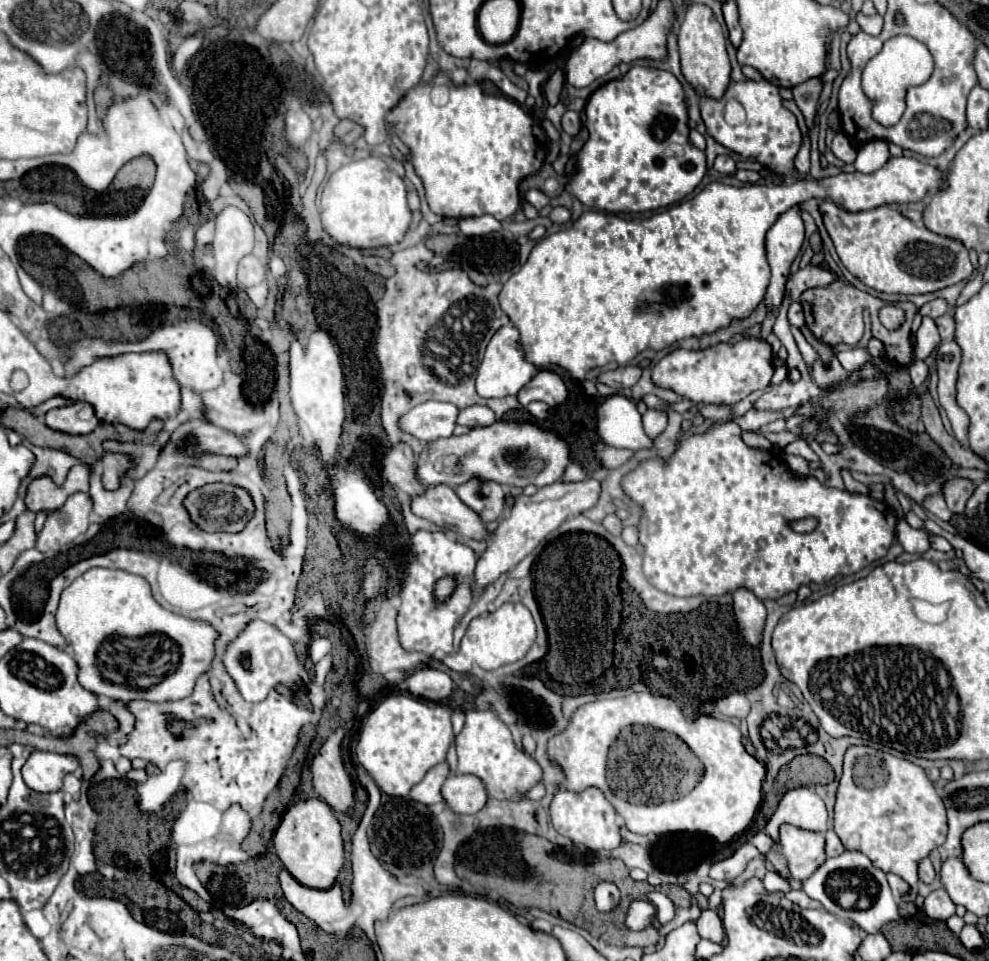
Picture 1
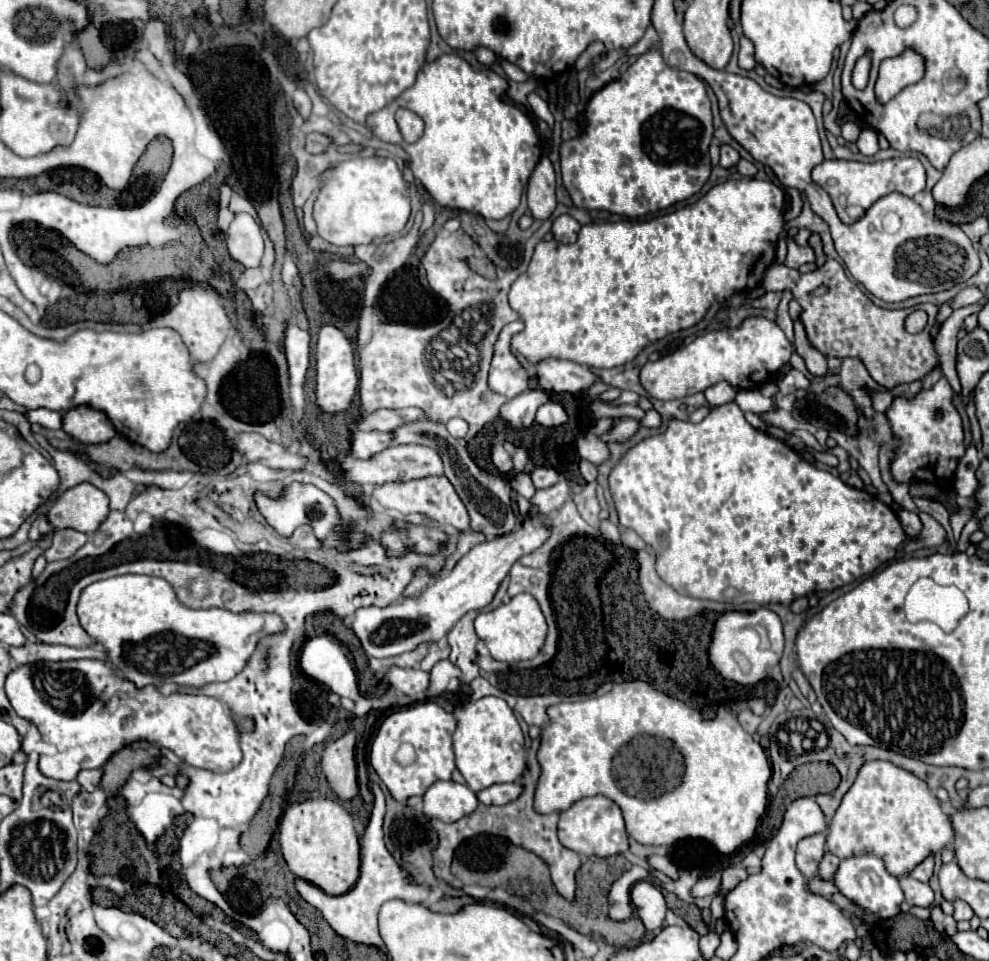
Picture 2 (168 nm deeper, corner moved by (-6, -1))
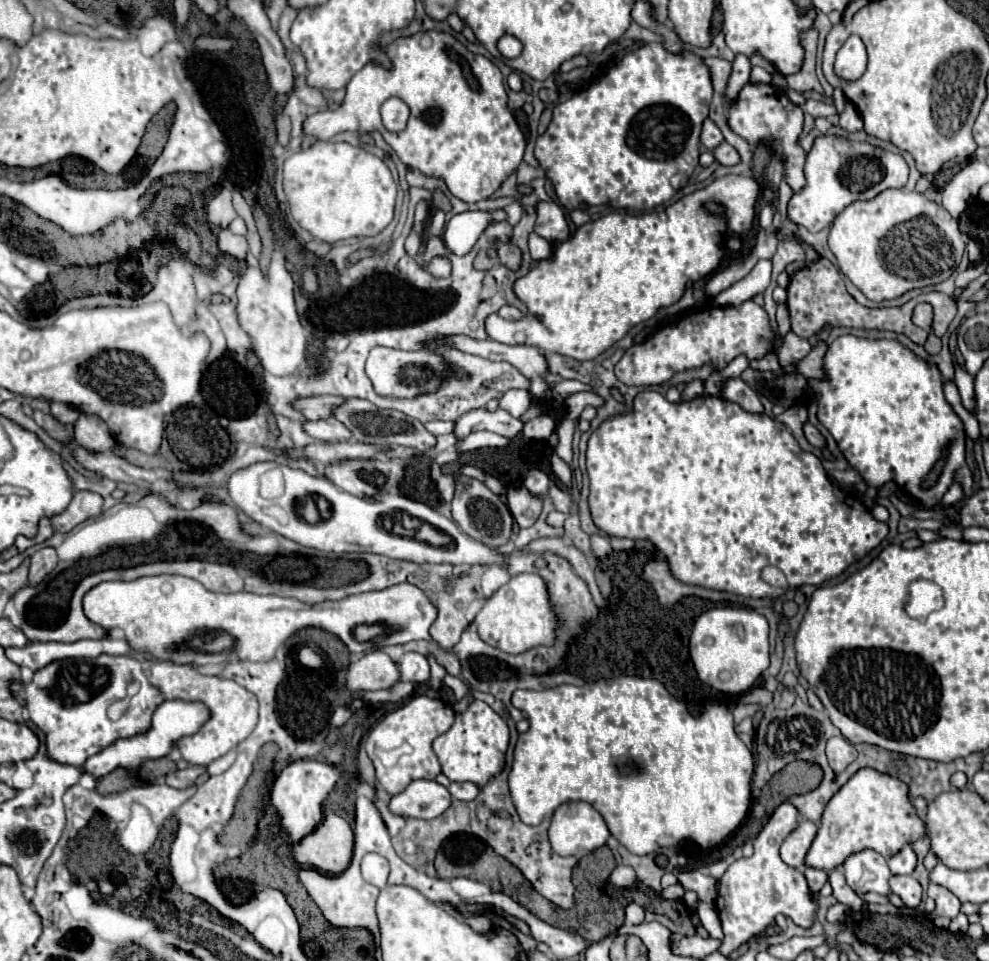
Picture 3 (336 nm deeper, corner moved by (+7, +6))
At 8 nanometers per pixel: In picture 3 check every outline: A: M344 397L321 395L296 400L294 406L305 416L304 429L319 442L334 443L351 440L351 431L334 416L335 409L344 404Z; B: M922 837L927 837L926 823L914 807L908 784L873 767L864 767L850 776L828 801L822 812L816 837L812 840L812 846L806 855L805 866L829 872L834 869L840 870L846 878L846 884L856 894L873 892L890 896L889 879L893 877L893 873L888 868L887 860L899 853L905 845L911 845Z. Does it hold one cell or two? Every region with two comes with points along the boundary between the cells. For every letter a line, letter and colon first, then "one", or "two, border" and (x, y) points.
A: two, border (332, 417), (312, 421), (307, 419), (305, 421)
B: two, border (887, 859), (873, 848), (863, 848), (852, 852), (836, 868)

